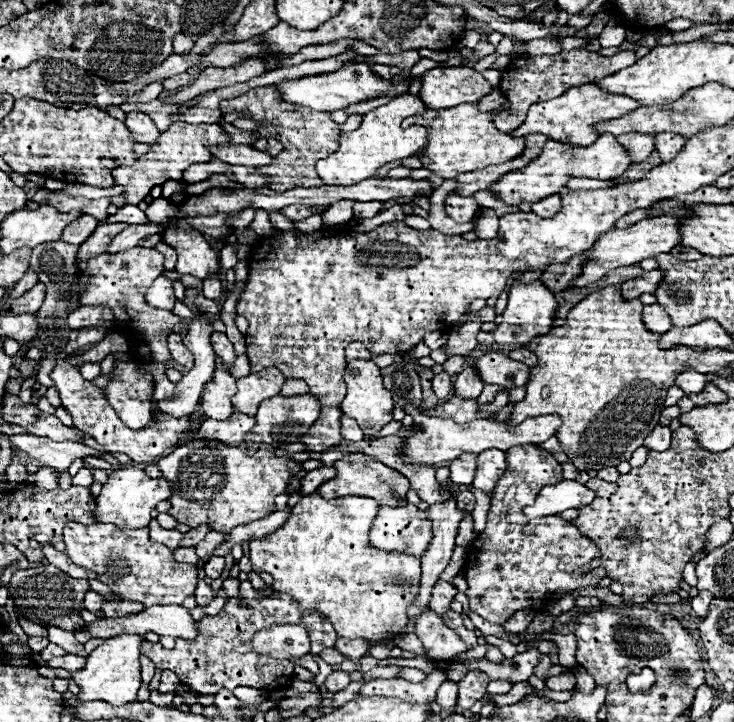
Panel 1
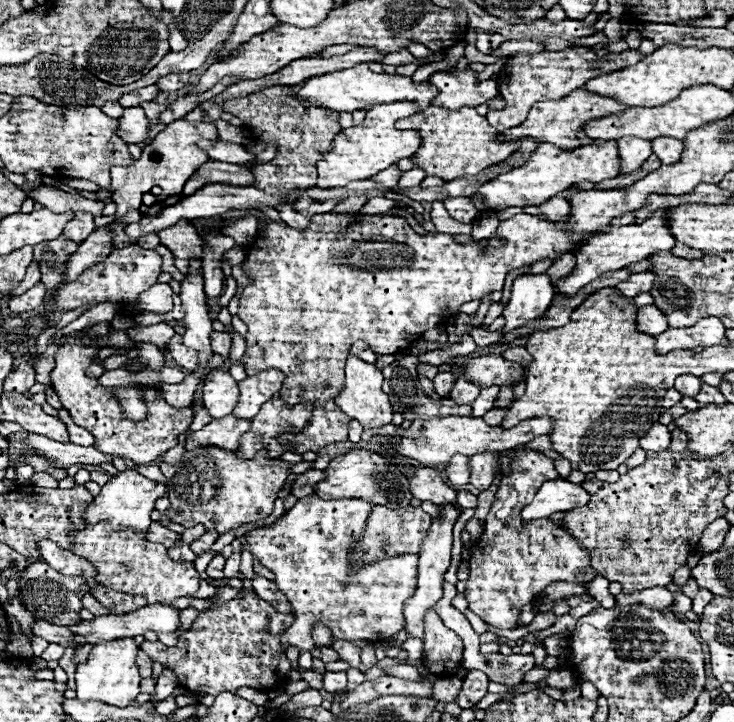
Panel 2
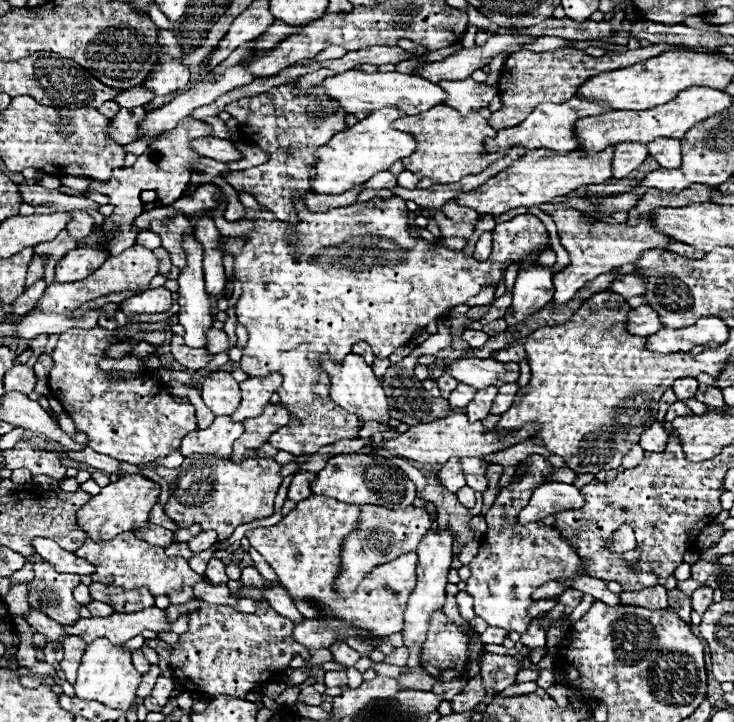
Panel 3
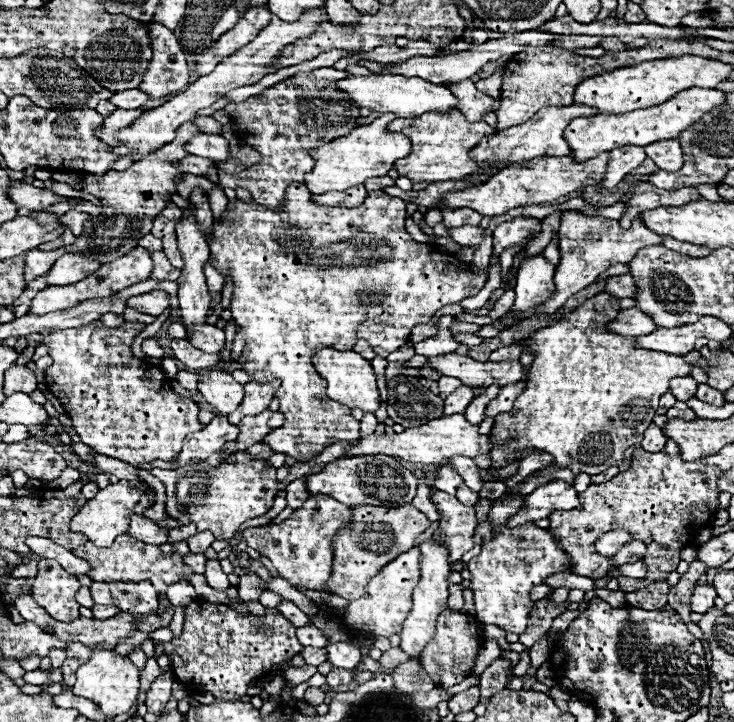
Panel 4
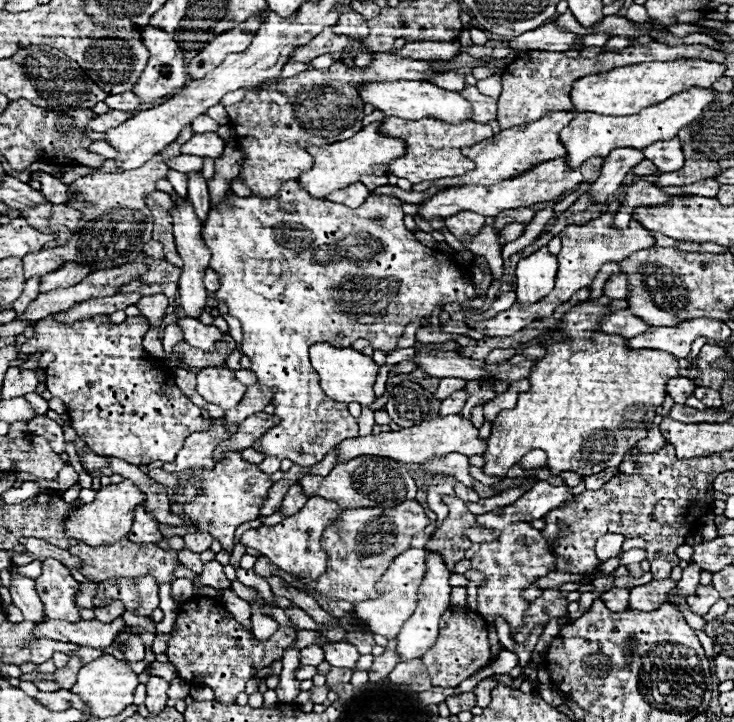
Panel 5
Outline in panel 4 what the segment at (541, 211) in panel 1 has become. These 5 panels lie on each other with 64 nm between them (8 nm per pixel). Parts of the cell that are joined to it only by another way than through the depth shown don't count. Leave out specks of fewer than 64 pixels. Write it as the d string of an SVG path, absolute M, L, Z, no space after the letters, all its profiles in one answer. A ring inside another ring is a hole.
M574 210L564 212L562 214L562 222L560 222L560 262L556 266L556 290L552 294L552 298L548 298L544 304L540 304L540 308L532 308L528 312L508 312L506 316L498 318L502 322L502 330L504 328L512 328L516 324L520 324L522 320L530 318L530 316L538 316L538 314L554 314L558 308L562 308L562 304L576 292L580 292L582 288L590 286L592 282L596 282L596 278L610 266L610 264L626 264L628 260L632 260L636 256L638 250L648 248L648 246L656 246L662 242L662 238L644 228L644 224L640 224L640 220L632 220L632 226L628 230L620 228L618 220L610 220L610 218L586 218L576 214Z

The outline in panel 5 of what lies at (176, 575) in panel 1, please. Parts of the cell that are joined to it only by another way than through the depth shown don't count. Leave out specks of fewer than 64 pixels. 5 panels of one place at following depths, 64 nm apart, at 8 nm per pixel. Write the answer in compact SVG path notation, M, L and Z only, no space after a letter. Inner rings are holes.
M128 538L118 540L114 544L106 544L106 546L90 546L90 548L78 548L78 546L88 546L88 544L76 544L70 548L70 554L78 556L82 560L82 568L80 572L92 580L92 582L104 582L108 578L122 578L122 576L154 576L158 580L158 584L164 582L172 582L172 570L178 566L178 552L168 548L162 550L156 544L134 544Z

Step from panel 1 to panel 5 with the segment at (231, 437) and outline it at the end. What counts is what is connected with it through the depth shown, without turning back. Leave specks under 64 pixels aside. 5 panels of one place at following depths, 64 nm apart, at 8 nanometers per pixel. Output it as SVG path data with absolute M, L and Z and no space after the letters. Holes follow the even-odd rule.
M216 420L216 428L208 432L194 432L184 442L184 448L178 452L172 464L164 464L166 472L184 472L184 470L198 470L198 468L212 468L216 462L212 460L212 450L222 442L228 440L230 434L224 430L220 420Z

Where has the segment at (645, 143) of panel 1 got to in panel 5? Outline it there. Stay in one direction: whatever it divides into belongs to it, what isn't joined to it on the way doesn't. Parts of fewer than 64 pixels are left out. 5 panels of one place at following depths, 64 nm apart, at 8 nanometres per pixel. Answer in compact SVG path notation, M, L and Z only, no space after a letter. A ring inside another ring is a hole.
M620 148L616 152L610 152L606 158L600 176L590 184L590 200L594 204L604 204L612 200L614 192L622 186L626 174L644 160L642 152L636 152L636 148Z

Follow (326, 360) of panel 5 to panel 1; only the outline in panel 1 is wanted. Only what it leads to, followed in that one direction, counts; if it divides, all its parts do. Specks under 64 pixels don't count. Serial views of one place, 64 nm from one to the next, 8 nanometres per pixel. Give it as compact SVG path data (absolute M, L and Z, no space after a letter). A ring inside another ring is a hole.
M350 360L346 366L346 384L348 384L348 392L340 408L346 416L354 418L366 434L376 434L382 426L392 422L392 410L394 410L392 396L388 390L384 390L380 368L374 362Z

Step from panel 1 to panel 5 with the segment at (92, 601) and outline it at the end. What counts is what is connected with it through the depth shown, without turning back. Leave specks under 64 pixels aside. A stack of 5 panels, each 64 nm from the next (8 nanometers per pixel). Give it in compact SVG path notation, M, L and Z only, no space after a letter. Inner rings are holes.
M114 600L108 606L94 608L94 612L96 612L96 620L100 620L100 622L114 622L116 618L120 618L126 612L126 608L124 608L124 604L120 600Z

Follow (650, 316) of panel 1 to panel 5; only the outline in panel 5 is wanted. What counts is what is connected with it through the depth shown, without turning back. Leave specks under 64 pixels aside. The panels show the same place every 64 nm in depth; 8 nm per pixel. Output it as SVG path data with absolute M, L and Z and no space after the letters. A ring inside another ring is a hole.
M628 310L610 312L608 316L604 316L600 320L600 332L618 334L622 338L632 338L646 330L648 330L648 326L642 320L636 320L636 316L632 316L632 312L628 312Z

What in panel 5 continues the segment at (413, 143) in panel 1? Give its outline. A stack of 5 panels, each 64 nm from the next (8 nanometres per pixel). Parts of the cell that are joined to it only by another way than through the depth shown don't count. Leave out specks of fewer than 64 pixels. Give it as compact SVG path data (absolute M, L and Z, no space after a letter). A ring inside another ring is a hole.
M382 122L370 124L366 128L362 128L360 132L356 132L352 138L348 140L340 140L336 144L326 144L326 146L316 146L316 148L306 148L312 158L314 164L308 172L300 174L298 184L300 188L304 188L312 198L326 198L328 194L332 194L334 190L342 190L348 188L350 184L358 182L360 176L364 174L372 174L372 176L384 176L388 170L390 160L396 160L400 156L404 156L406 144L400 138L390 138L390 136L380 136L378 134L378 126Z

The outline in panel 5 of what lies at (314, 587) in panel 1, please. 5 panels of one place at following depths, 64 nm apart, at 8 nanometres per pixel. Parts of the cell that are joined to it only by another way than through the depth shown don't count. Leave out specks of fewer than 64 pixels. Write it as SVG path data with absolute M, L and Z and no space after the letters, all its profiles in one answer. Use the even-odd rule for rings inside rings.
M308 498L304 508L296 512L294 516L282 520L276 526L260 526L254 530L246 530L240 538L240 542L248 548L258 550L262 556L270 558L280 570L290 572L294 576L320 576L326 570L326 554L320 546L320 538L324 528L334 522L340 516L340 508L336 502L324 500L324 498ZM410 548L404 554L396 556L396 560L390 564L388 572L376 582L376 588L380 592L380 598L366 600L354 606L354 614L360 622L364 622L370 632L380 634L388 640L396 638L402 624L412 616L418 604L418 588L422 584L422 578L426 574L426 552L424 548ZM300 630L298 634L296 634L296 650L302 650L302 648L306 648L308 644L316 644L316 632L312 632L312 630Z

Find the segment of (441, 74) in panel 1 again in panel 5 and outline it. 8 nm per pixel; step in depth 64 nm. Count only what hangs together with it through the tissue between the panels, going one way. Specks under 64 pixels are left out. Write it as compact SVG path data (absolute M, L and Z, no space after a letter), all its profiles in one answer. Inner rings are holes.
M466 86L460 94L472 104L472 108L474 108L472 120L474 122L490 122L490 120L496 120L496 116L498 116L498 102L494 98L480 94L476 86Z

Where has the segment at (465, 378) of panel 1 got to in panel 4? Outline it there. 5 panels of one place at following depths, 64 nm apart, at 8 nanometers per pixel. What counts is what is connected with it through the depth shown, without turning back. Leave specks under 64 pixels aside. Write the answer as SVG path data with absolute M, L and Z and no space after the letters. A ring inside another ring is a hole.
M460 386L444 400L444 414L462 414L472 400L472 388Z

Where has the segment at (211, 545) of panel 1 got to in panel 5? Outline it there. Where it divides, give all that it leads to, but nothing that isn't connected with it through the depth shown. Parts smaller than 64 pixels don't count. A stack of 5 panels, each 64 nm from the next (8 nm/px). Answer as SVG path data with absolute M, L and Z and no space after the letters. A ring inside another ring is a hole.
M208 532L188 533L186 536L182 536L182 538L186 542L186 548L192 550L192 552L198 552L198 554L208 550L214 540L213 536Z

